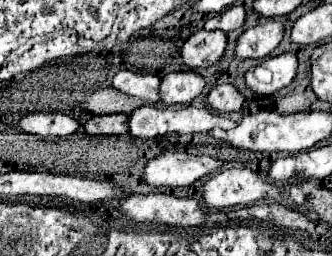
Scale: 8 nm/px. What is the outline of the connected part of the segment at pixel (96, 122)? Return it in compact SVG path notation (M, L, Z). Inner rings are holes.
M126 114L92 116L84 124L84 132L90 134L90 136L98 136L98 134L126 134L128 132L128 116Z

